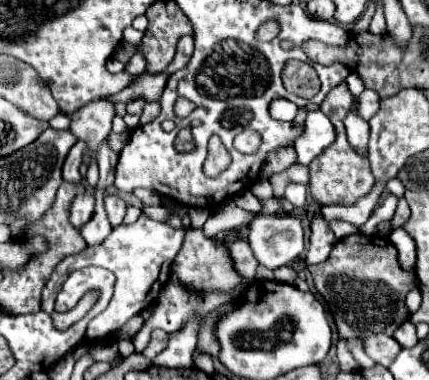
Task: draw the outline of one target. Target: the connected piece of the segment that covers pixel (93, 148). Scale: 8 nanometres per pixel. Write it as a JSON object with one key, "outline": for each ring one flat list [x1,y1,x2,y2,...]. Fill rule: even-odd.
{"outline":[[100,99,84,105,84,109,78,109,70,115,72,119,72,133,78,137,78,141,84,141,90,151,90,165,86,181,88,185,96,187,98,183,98,147,106,141,106,137,112,131,112,119,116,115,114,103,110,99]]}

